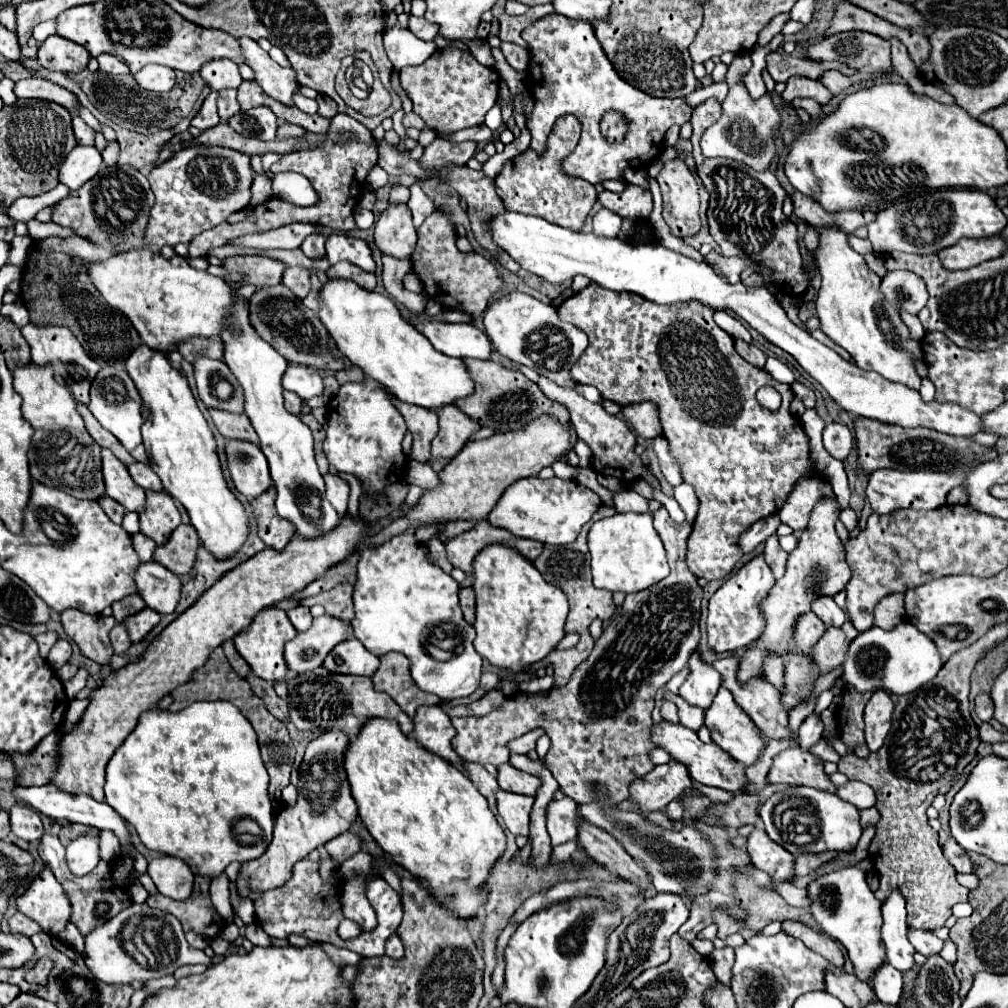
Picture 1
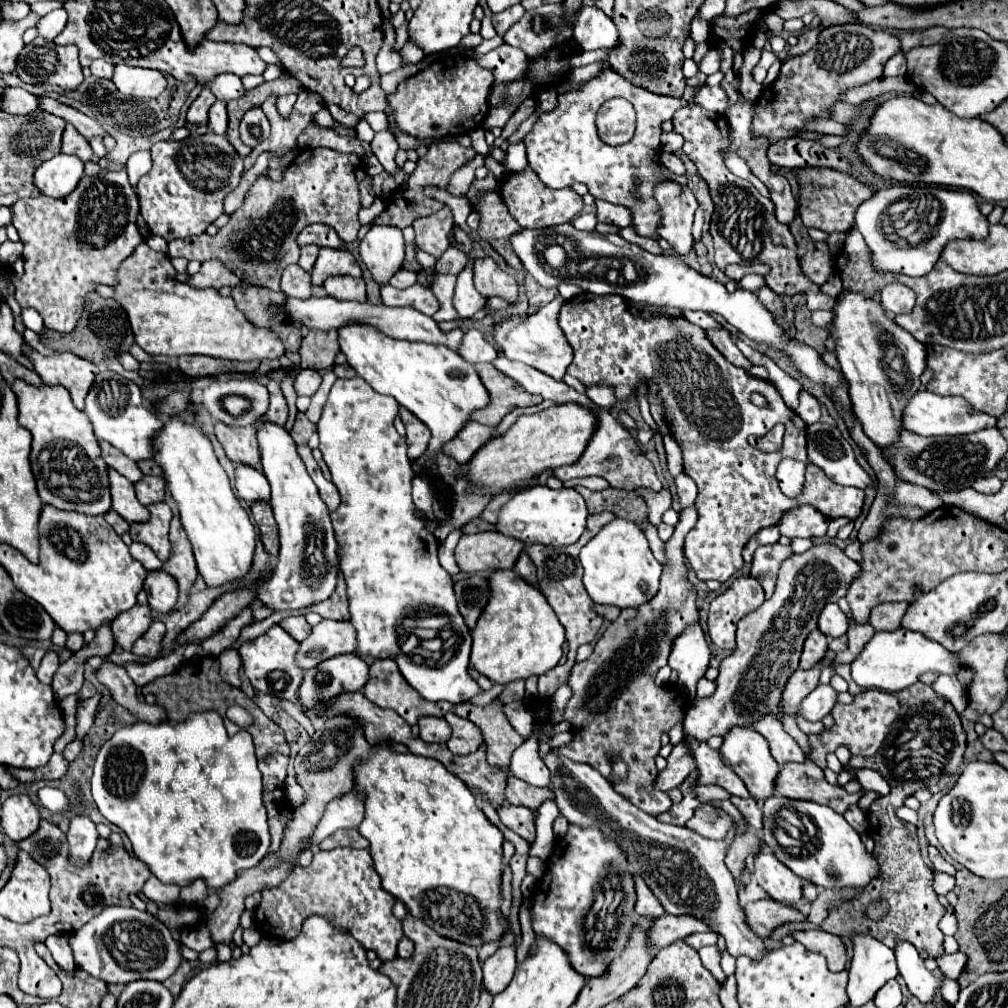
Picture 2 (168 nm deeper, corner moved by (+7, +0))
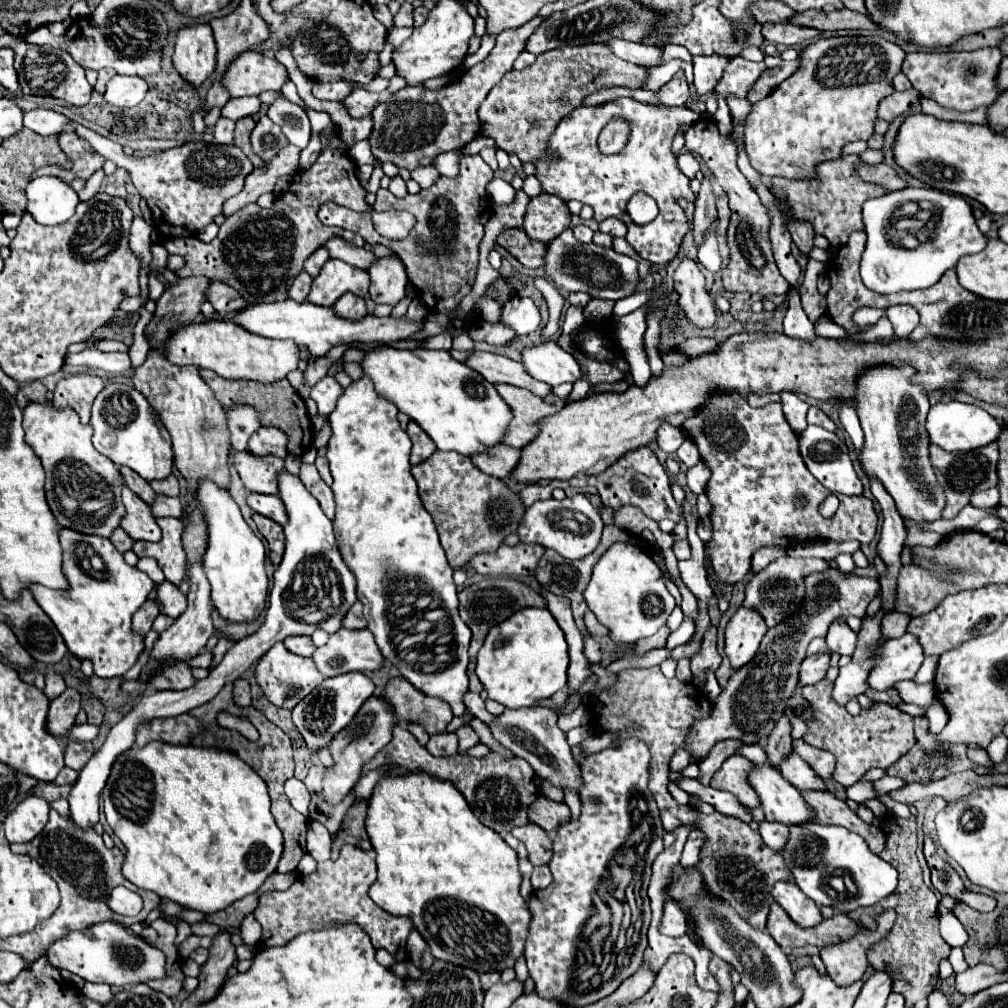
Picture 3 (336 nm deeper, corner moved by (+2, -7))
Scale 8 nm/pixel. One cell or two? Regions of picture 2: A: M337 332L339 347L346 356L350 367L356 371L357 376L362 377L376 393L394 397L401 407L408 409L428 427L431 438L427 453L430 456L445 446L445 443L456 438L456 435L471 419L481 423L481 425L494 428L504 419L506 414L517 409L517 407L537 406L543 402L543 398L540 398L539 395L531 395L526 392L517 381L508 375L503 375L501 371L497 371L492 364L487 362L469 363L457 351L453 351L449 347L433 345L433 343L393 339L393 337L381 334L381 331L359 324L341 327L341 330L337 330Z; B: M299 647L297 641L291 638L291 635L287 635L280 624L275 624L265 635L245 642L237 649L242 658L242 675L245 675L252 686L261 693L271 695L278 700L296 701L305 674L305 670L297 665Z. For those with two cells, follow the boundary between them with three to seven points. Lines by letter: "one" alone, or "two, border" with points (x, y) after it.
A: two, border (475, 364), (479, 379), (489, 394), (489, 403), (484, 408), (477, 409), (472, 418)
B: one

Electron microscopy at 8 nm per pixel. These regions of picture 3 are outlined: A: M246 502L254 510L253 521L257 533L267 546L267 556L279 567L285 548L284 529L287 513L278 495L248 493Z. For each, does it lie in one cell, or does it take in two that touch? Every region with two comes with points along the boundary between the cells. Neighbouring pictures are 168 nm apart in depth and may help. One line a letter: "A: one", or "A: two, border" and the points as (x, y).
A: two, border (254, 512), (257, 511), (267, 517), (271, 517), (281, 527)

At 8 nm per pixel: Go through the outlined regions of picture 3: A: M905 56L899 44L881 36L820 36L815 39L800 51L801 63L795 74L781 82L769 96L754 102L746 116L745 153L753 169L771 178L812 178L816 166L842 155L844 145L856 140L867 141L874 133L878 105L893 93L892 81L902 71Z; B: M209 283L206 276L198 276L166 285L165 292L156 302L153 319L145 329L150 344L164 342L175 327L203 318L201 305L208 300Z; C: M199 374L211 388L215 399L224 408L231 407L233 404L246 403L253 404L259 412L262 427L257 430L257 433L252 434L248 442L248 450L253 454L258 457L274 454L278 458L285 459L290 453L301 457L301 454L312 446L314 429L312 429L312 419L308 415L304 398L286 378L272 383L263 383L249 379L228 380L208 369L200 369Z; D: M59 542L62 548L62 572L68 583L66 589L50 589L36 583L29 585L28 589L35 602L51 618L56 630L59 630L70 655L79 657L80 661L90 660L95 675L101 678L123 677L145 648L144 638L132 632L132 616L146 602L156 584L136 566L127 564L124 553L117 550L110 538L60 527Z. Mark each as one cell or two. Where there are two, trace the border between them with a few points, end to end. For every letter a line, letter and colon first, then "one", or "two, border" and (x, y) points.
A: one
B: one
C: two, border (262, 427), (265, 425), (278, 427), (287, 436), (286, 450), (288, 452)
D: one

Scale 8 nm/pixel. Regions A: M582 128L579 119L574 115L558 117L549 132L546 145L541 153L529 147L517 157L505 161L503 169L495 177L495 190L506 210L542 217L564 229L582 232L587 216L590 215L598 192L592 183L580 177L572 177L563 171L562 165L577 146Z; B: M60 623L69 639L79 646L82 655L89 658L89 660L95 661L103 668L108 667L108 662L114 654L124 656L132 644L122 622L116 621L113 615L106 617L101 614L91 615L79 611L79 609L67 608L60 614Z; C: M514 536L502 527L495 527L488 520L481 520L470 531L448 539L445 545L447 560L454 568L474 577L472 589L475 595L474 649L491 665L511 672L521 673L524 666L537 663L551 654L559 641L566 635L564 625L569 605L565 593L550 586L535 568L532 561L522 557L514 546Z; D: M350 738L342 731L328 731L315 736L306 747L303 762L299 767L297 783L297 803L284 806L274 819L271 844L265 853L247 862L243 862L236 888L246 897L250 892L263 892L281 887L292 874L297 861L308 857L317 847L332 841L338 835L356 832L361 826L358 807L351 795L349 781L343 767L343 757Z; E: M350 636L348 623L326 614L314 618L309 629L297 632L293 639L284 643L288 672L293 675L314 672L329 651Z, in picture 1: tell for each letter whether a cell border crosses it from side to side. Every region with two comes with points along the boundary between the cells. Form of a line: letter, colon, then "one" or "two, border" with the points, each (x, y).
A: one
B: two, border (117, 621), (109, 631), (111, 650), (114, 653)
C: two, border (511, 546), (497, 541), (485, 545), (472, 561), (472, 573)
D: one
E: one

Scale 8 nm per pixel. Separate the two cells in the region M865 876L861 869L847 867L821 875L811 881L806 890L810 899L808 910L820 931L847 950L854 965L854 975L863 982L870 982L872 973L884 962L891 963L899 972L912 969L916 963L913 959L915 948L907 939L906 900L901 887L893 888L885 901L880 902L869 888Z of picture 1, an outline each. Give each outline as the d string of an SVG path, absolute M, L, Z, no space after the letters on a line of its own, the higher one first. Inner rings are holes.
M847 867L821 875L819 879L811 881L806 890L810 899L808 910L820 931L847 950L847 955L854 965L854 975L863 982L870 982L872 973L887 962L887 959L885 944L881 937L882 902L869 888L865 876L861 869Z
M897 886L888 893L882 902L883 926L882 942L885 944L886 959L899 972L916 966L914 962L915 948L907 939L908 923L906 921L906 900L901 887Z

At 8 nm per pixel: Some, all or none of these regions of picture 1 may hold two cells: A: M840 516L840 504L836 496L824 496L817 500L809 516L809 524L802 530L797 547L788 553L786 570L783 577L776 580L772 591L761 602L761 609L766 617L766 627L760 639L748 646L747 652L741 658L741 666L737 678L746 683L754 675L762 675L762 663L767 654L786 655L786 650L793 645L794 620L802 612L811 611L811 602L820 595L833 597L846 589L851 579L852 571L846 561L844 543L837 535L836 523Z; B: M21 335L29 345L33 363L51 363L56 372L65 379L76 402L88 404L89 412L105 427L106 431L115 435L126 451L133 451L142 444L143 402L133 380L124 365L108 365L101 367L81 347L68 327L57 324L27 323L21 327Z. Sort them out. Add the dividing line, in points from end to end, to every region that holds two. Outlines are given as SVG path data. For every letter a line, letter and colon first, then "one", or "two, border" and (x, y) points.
A: one
B: two, border (101, 367), (90, 383), (88, 403)

